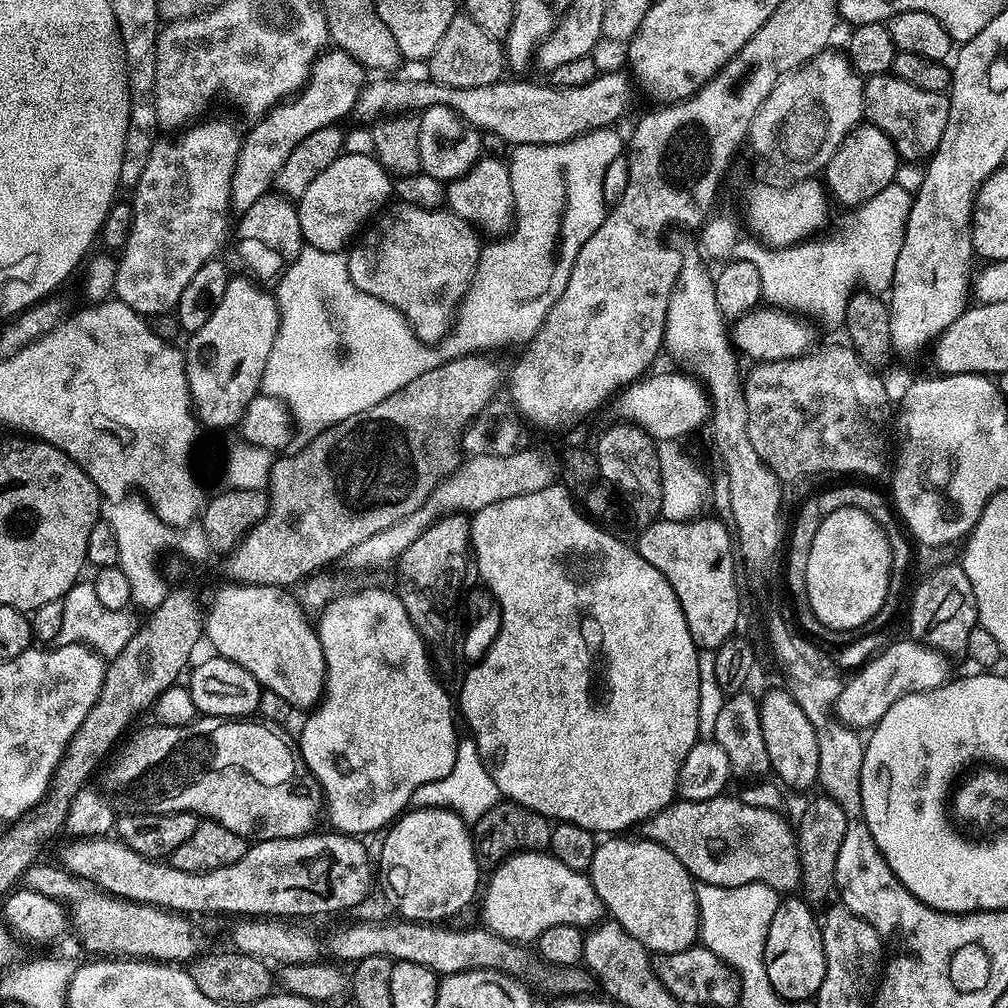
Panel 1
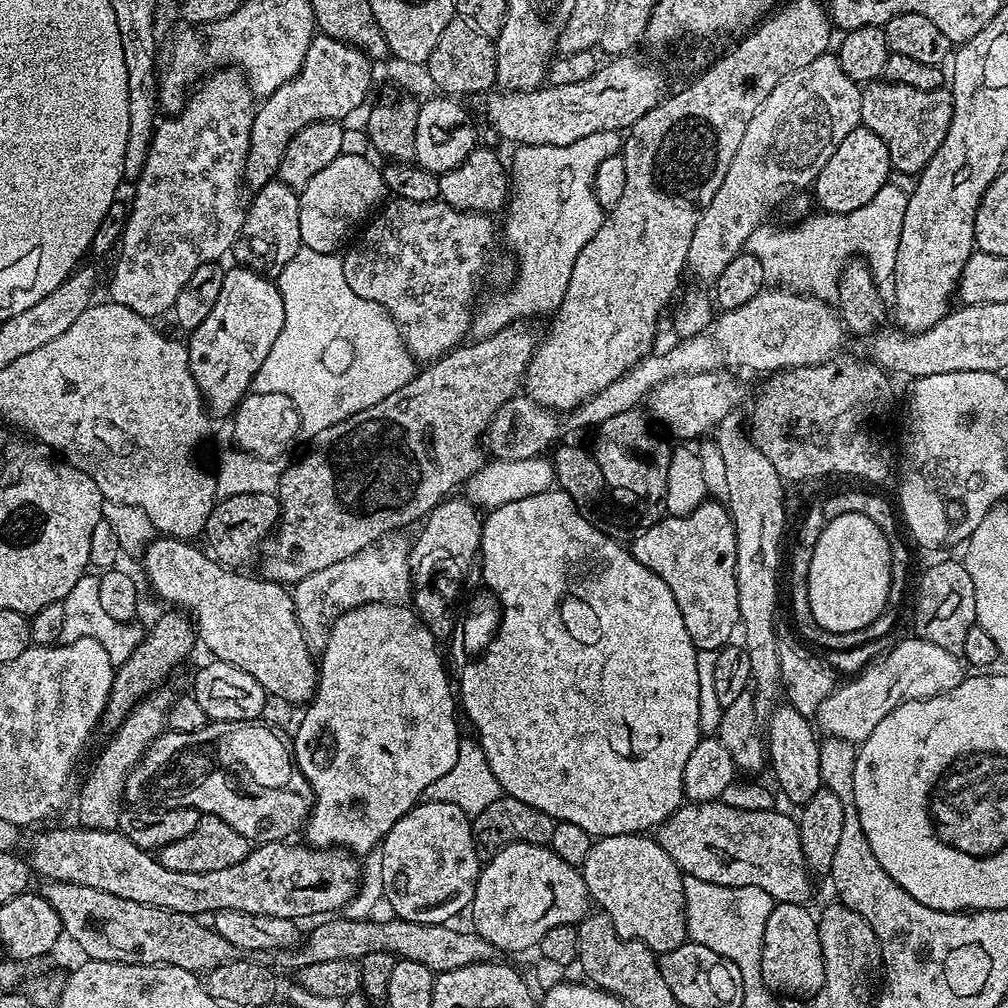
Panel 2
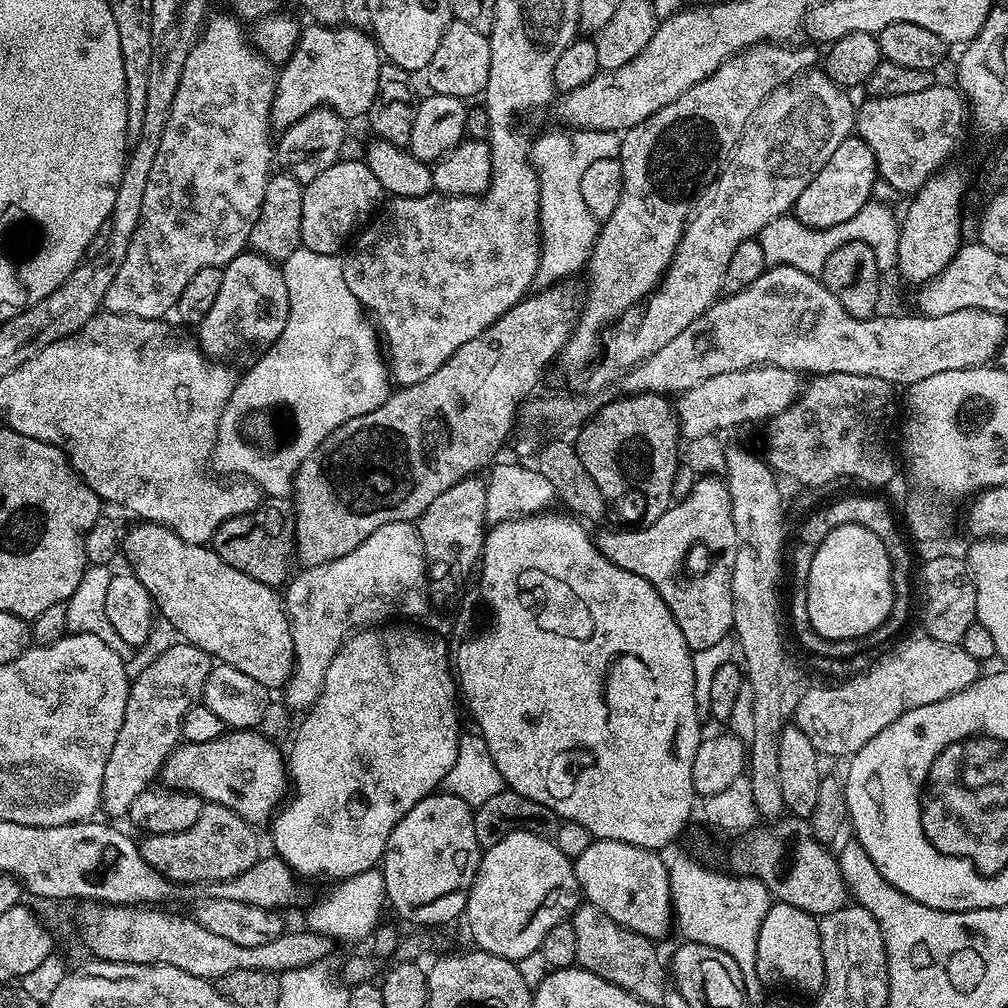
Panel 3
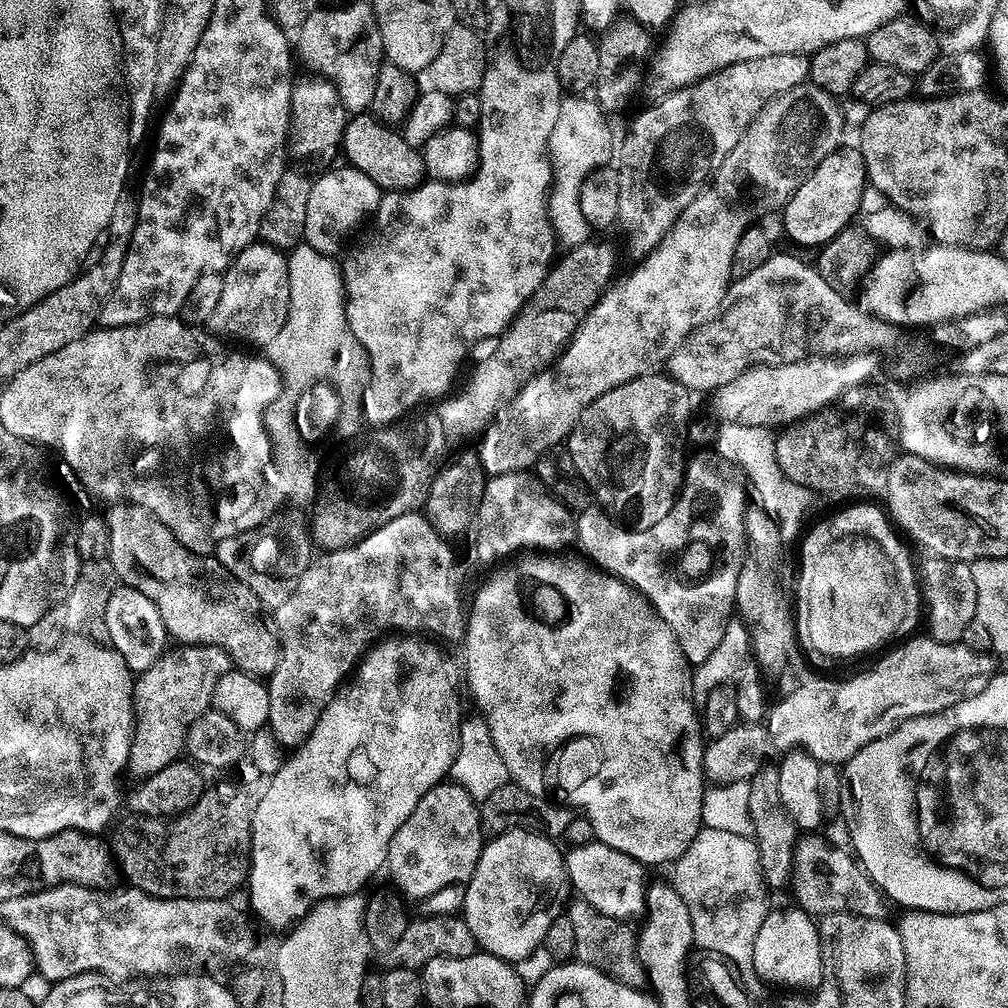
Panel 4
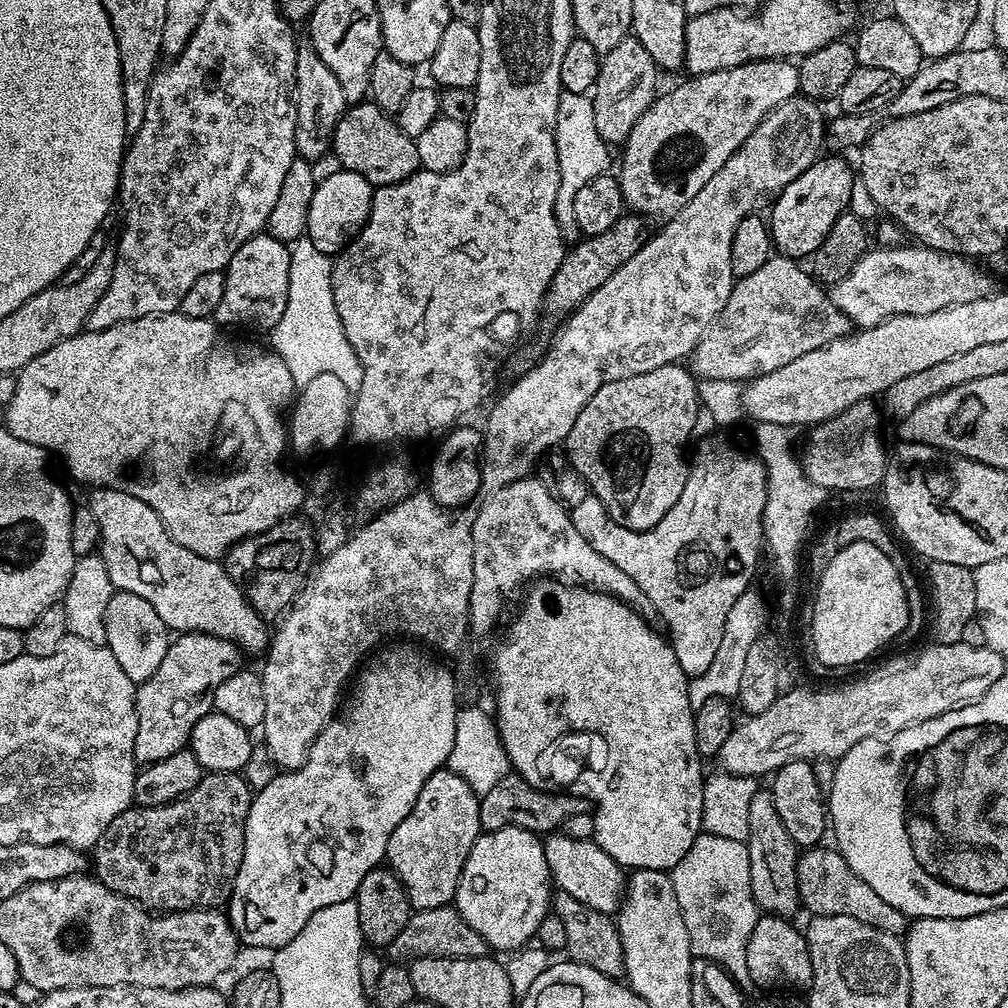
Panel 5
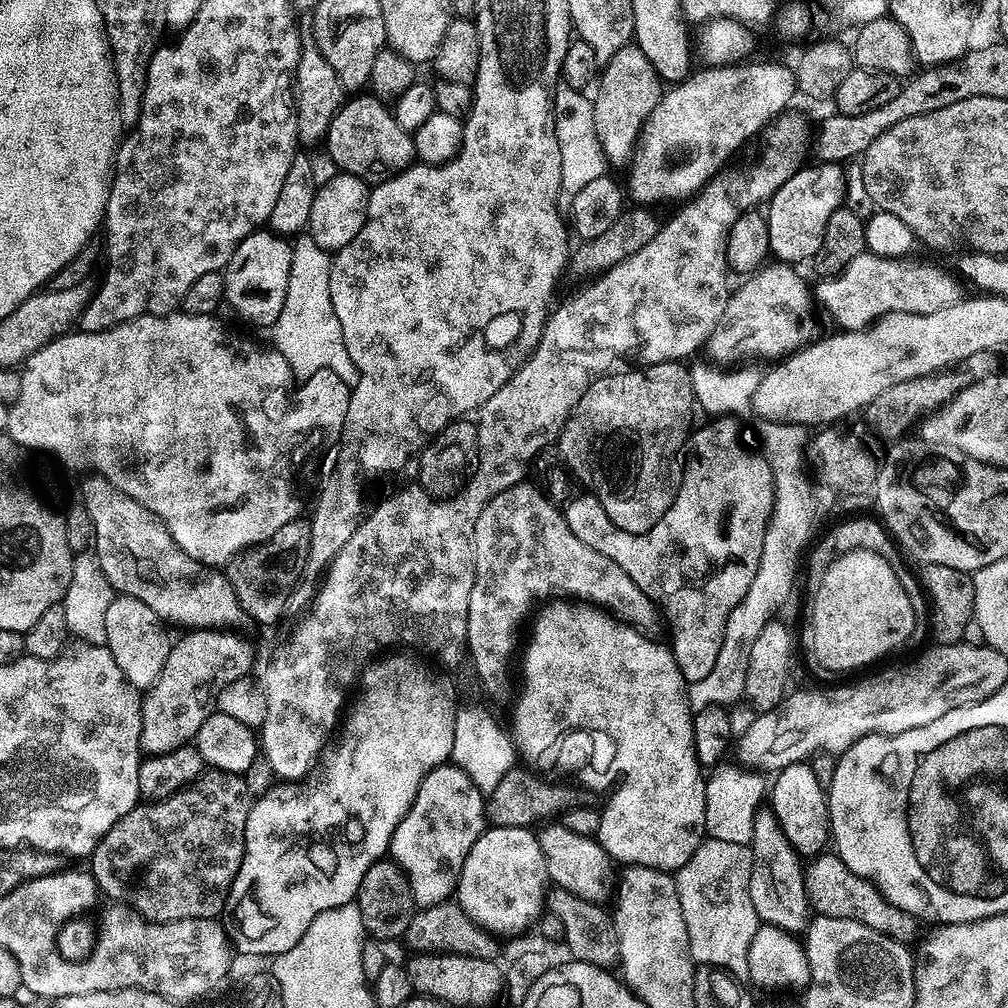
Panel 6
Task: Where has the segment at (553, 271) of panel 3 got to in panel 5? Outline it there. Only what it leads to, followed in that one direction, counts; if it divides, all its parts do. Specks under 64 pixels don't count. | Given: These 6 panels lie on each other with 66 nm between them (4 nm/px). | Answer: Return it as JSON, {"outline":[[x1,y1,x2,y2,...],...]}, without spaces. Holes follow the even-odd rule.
{"outline":[[561,91,558,102,558,118,556,119,556,149,558,150,558,170,560,171,560,185,556,199,556,217,560,223,560,230,565,237,577,235,578,227,574,216,574,194,590,178,605,175,608,168,608,152,610,146,605,142,594,120,593,97,588,94,574,94]]}

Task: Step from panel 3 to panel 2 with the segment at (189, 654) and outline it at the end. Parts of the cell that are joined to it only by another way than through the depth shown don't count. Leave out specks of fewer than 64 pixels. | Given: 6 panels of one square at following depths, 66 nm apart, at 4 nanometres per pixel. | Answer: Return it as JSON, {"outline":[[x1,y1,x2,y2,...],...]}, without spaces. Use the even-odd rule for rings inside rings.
{"outline":[[149,694,135,704,130,714,111,733,108,745,100,752,80,797,76,800,76,816,79,827,93,828,103,832,113,831,119,825,124,800,124,783,130,774,130,770,142,758,142,754,161,732,166,728,166,713,170,703,169,697,161,694]]}

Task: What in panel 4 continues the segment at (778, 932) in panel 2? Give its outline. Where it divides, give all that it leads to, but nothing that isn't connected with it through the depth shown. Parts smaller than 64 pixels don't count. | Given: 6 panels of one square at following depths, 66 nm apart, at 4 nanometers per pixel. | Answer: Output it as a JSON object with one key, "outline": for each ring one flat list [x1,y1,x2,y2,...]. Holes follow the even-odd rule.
{"outline":[[795,906,786,910,771,909,754,940,752,961,759,981,788,986,790,990,819,988,822,978,821,942,815,919]]}

